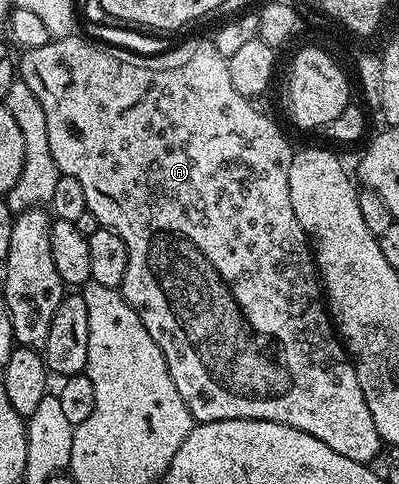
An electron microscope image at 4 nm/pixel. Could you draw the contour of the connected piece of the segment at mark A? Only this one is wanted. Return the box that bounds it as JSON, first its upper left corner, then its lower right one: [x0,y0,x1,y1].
[18,36,382,462]

